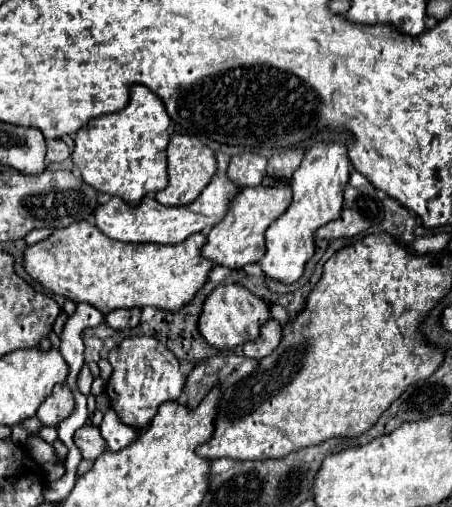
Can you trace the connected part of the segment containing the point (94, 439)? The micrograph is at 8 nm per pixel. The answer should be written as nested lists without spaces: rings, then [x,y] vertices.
[[[83,426],[81,430],[77,430],[73,436],[73,442],[81,450],[83,460],[91,460],[91,462],[107,450],[107,442],[103,440],[103,436],[99,434],[99,428],[95,426]]]

